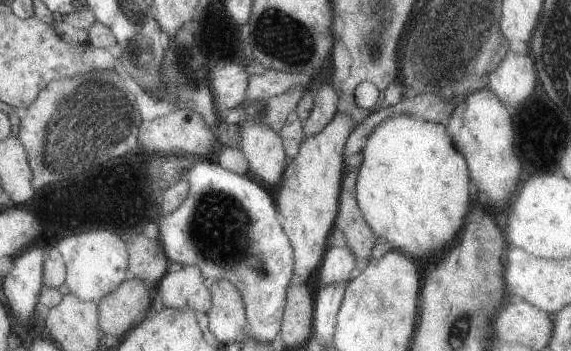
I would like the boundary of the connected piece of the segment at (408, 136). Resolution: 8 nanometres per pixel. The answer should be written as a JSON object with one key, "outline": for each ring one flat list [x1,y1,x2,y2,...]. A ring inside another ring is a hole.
{"outline":[[400,114,389,117,369,135,363,151,364,161,358,168,355,198,367,224,380,241,388,242,389,246,395,248,397,251,404,252,414,260,421,260,421,258,425,258,429,254,435,254,439,250,447,250,457,240,456,237,460,234,464,224,467,222,467,212,469,212,469,202,471,202,469,200,469,167,465,157,461,154,461,151,457,150,453,139,445,131,446,127,442,124,436,125,435,123,425,122,414,116]]}

